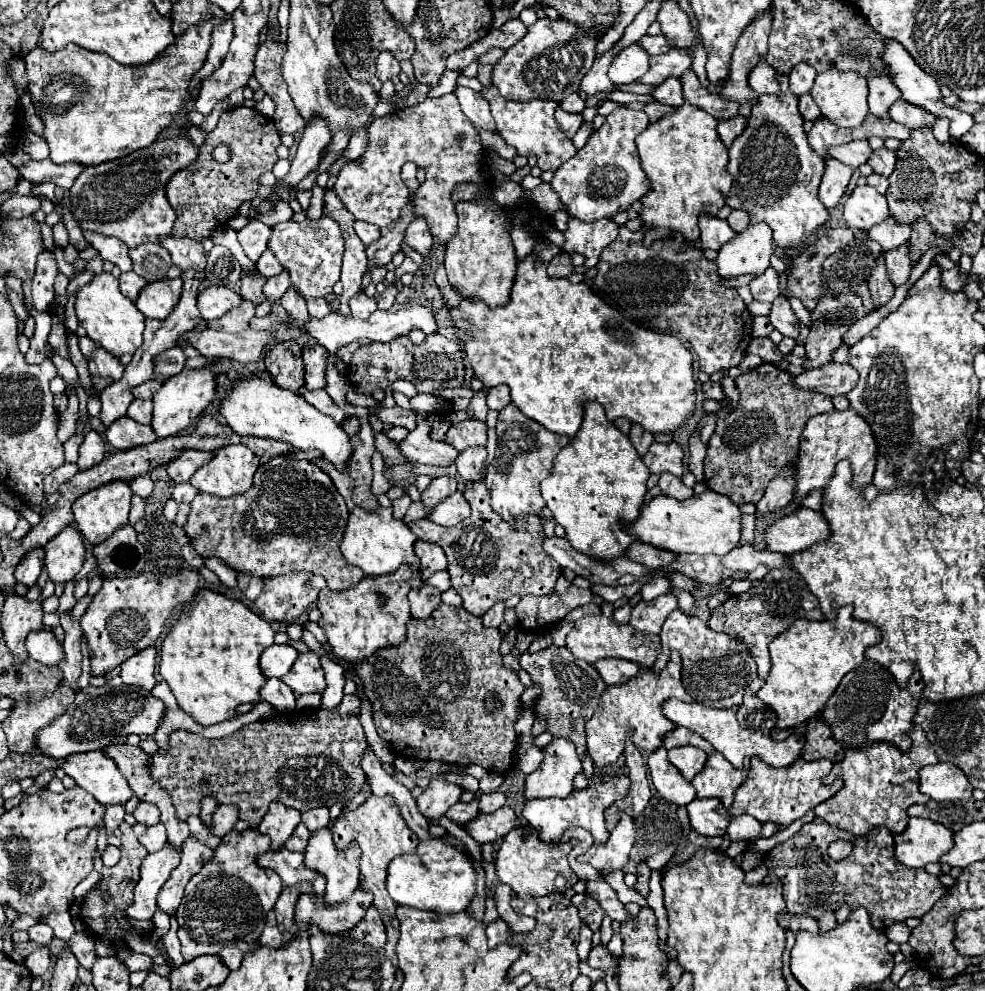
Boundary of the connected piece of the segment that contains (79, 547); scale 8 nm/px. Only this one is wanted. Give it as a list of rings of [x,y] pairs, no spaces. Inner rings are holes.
[[[74,525],[64,527],[52,541],[44,545],[46,569],[54,583],[72,581],[84,563],[84,539]]]

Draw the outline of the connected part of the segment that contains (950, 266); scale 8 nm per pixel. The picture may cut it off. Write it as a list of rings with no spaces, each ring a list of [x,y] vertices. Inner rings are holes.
[[[936,255],[936,261],[940,261],[940,269],[942,269],[942,287],[948,291],[960,291],[966,283],[968,277],[960,275],[960,269],[956,263],[950,261],[950,257],[946,255]]]

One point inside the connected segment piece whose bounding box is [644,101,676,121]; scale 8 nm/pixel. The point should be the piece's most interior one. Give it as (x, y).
(655, 110)

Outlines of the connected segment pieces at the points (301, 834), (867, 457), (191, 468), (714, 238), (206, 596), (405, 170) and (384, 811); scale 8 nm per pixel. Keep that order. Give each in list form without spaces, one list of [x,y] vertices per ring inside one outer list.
[[[300,823],[298,827],[296,827],[296,831],[292,833],[292,837],[286,841],[286,849],[288,851],[304,851],[306,849],[306,845],[308,845],[308,839],[310,839],[310,831],[308,831],[308,827],[304,825],[304,823]]]
[[[852,409],[846,411],[830,411],[812,417],[800,437],[800,451],[798,451],[798,461],[796,461],[796,489],[794,489],[794,499],[792,503],[800,507],[802,499],[814,491],[814,489],[824,489],[826,483],[834,475],[834,467],[838,461],[848,459],[852,465],[852,487],[854,489],[864,489],[868,483],[872,483],[874,475],[874,465],[876,465],[876,443],[872,439],[872,431],[868,431],[868,423],[854,415]]]
[[[188,449],[182,455],[178,455],[170,465],[168,465],[168,475],[170,479],[174,479],[176,483],[184,483],[190,481],[190,477],[196,473],[198,467],[206,465],[212,459],[214,451],[196,451],[196,449]]]
[[[700,215],[698,227],[702,231],[702,249],[714,249],[718,251],[724,243],[736,237],[736,231],[730,229],[730,225],[718,217]]]
[[[202,589],[194,597],[194,605],[188,611],[182,611],[178,623],[170,629],[162,643],[160,655],[160,677],[170,685],[178,705],[202,727],[228,721],[236,717],[236,707],[242,703],[258,703],[260,689],[266,683],[266,677],[260,669],[260,655],[264,649],[274,645],[274,631],[266,619],[252,613],[244,603],[232,601],[214,591]]]
[[[406,163],[404,167],[402,167],[402,179],[404,179],[404,183],[410,187],[410,191],[414,191],[416,187],[418,187],[418,179],[416,179],[416,165],[414,163]]]
[[[368,797],[358,809],[350,811],[350,813],[342,813],[332,829],[334,835],[334,843],[338,851],[344,851],[346,847],[350,847],[350,843],[356,843],[362,849],[362,863],[360,863],[360,871],[362,871],[362,889],[366,893],[372,893],[374,897],[374,907],[380,911],[380,917],[386,925],[386,933],[396,935],[398,937],[398,923],[396,923],[396,907],[398,903],[394,899],[390,899],[388,891],[386,891],[386,875],[388,875],[388,865],[392,859],[400,857],[400,855],[410,855],[416,851],[416,835],[412,835],[412,831],[408,831],[404,819],[400,819],[400,811],[396,811],[394,803],[390,799],[382,799],[382,797]]]

